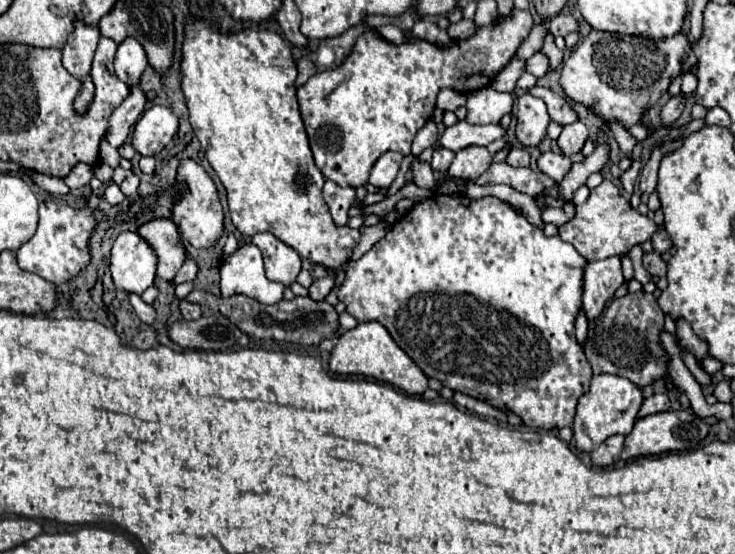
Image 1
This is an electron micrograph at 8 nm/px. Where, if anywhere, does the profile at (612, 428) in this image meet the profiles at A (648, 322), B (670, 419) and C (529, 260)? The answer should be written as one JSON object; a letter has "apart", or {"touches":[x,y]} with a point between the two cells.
{"A":{"touches":[619,376]},"B":{"touches":[632,428]},"C":{"touches":[579,398]}}

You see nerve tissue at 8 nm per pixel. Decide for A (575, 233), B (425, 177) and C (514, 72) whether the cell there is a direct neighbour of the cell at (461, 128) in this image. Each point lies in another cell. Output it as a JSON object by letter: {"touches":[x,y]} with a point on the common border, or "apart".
{"A":"apart","B":"apart","C":"apart"}

